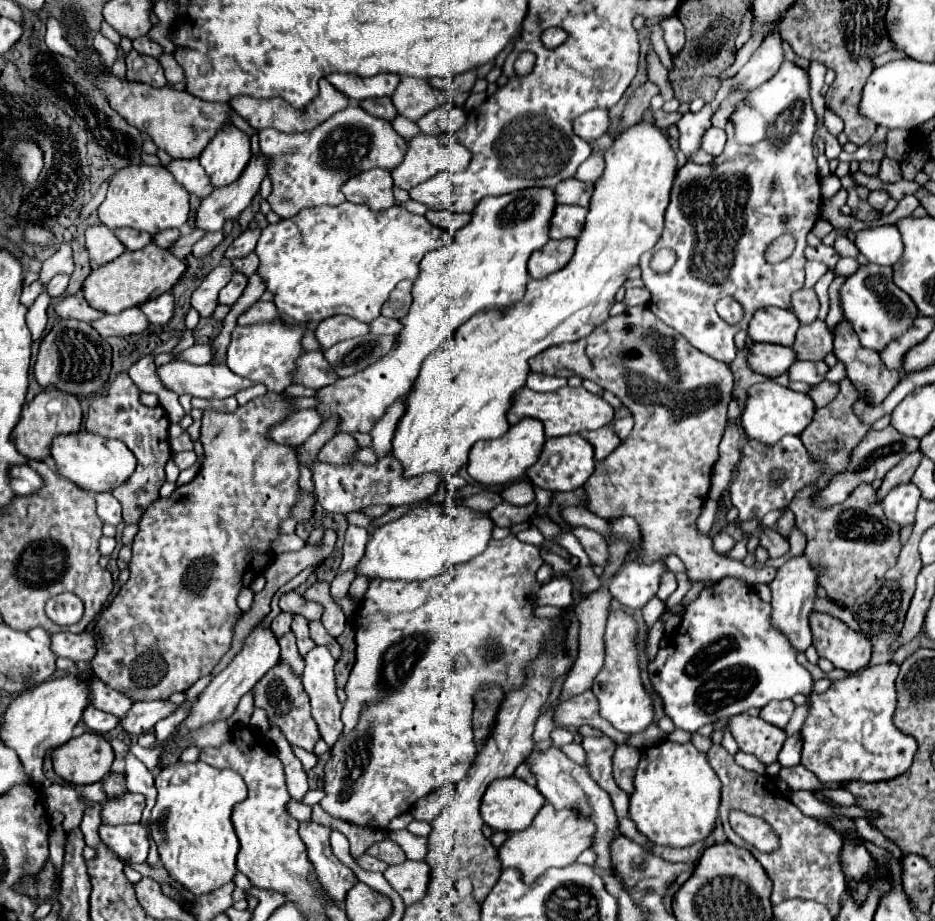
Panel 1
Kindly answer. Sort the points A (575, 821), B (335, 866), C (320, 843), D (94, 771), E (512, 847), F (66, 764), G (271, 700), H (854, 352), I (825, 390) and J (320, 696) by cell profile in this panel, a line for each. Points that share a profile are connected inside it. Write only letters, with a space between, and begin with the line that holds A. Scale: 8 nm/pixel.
A E
B C
D F
G
H
I
J

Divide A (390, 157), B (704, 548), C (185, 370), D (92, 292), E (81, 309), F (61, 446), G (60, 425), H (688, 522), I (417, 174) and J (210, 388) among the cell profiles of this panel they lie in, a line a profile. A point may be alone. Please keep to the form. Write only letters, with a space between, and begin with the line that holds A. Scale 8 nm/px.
A
B H
C J
D
E
F
G
I

